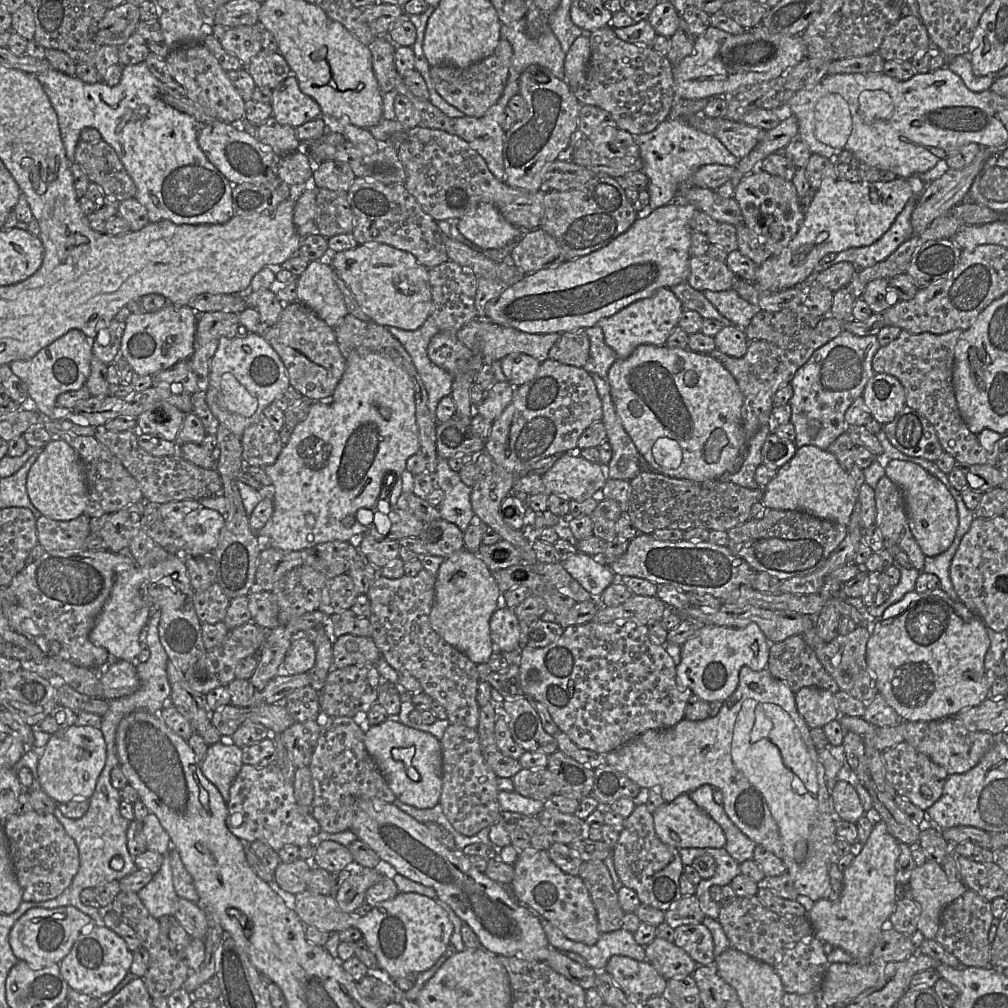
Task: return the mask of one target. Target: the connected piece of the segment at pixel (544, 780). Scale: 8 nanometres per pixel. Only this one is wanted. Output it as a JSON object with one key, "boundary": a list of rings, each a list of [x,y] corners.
{"boundary":[[[522,768],[512,778],[516,792],[536,799],[546,800],[556,794],[555,780],[546,768]]]}

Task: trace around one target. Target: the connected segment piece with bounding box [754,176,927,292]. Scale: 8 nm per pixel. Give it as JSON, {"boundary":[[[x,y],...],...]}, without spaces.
{"boundary":[[[920,176],[877,182],[825,179],[814,193],[794,238],[781,253],[770,256],[758,266],[754,284],[760,290],[770,292],[801,286],[825,255],[877,241],[891,227],[909,199],[920,196],[926,185]]]}

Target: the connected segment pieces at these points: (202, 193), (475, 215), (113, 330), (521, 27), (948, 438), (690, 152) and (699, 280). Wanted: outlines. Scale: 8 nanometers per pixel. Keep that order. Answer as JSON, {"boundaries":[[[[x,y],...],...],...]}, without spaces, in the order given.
{"boundaries":[[[[145,61],[123,66],[121,79],[114,86],[107,85],[103,80],[94,84],[85,83],[76,76],[68,76],[55,69],[33,75],[57,114],[68,160],[74,161],[81,131],[85,128],[98,130],[124,164],[136,186],[134,198],[147,209],[151,223],[169,220],[175,224],[223,224],[234,216],[233,184],[208,160],[199,146],[198,134],[202,125],[193,116],[176,110],[161,99],[161,81],[150,72]]],[[[480,203],[456,221],[458,231],[481,250],[498,249],[516,242],[521,235],[490,203]]],[[[115,318],[98,330],[93,339],[93,355],[106,365],[114,364],[114,359],[121,356],[121,340],[125,324]]],[[[524,19],[512,22],[509,25],[502,25],[500,30],[501,39],[509,41],[513,49],[512,62],[509,70],[509,77],[501,98],[498,100],[503,108],[506,109],[509,100],[519,94],[519,77],[529,66],[537,65],[545,71],[549,78],[564,78],[564,63],[566,53],[562,50],[561,44],[551,28],[544,30],[539,36],[531,36],[526,27]]],[[[955,329],[944,334],[920,333],[912,334],[901,330],[899,336],[885,346],[881,346],[872,360],[872,368],[876,374],[890,374],[896,377],[906,390],[906,406],[922,414],[935,428],[944,451],[953,456],[958,464],[996,465],[1002,453],[985,448],[978,435],[972,433],[961,417],[953,387],[954,352],[963,330]]],[[[667,119],[653,131],[634,135],[634,138],[643,161],[642,171],[648,177],[647,189],[652,211],[674,202],[681,189],[690,186],[690,177],[701,166],[721,164],[736,167],[740,161],[718,138],[687,125],[683,120]]],[[[708,254],[690,258],[687,283],[696,290],[726,291],[732,289],[737,276],[725,262],[719,262]]]]}

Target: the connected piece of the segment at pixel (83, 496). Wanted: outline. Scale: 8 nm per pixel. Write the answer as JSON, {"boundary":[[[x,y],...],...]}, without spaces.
{"boundary":[[[53,438],[29,469],[26,489],[33,506],[44,516],[58,521],[73,520],[85,513],[89,492],[84,465],[77,451],[62,439]]]}

